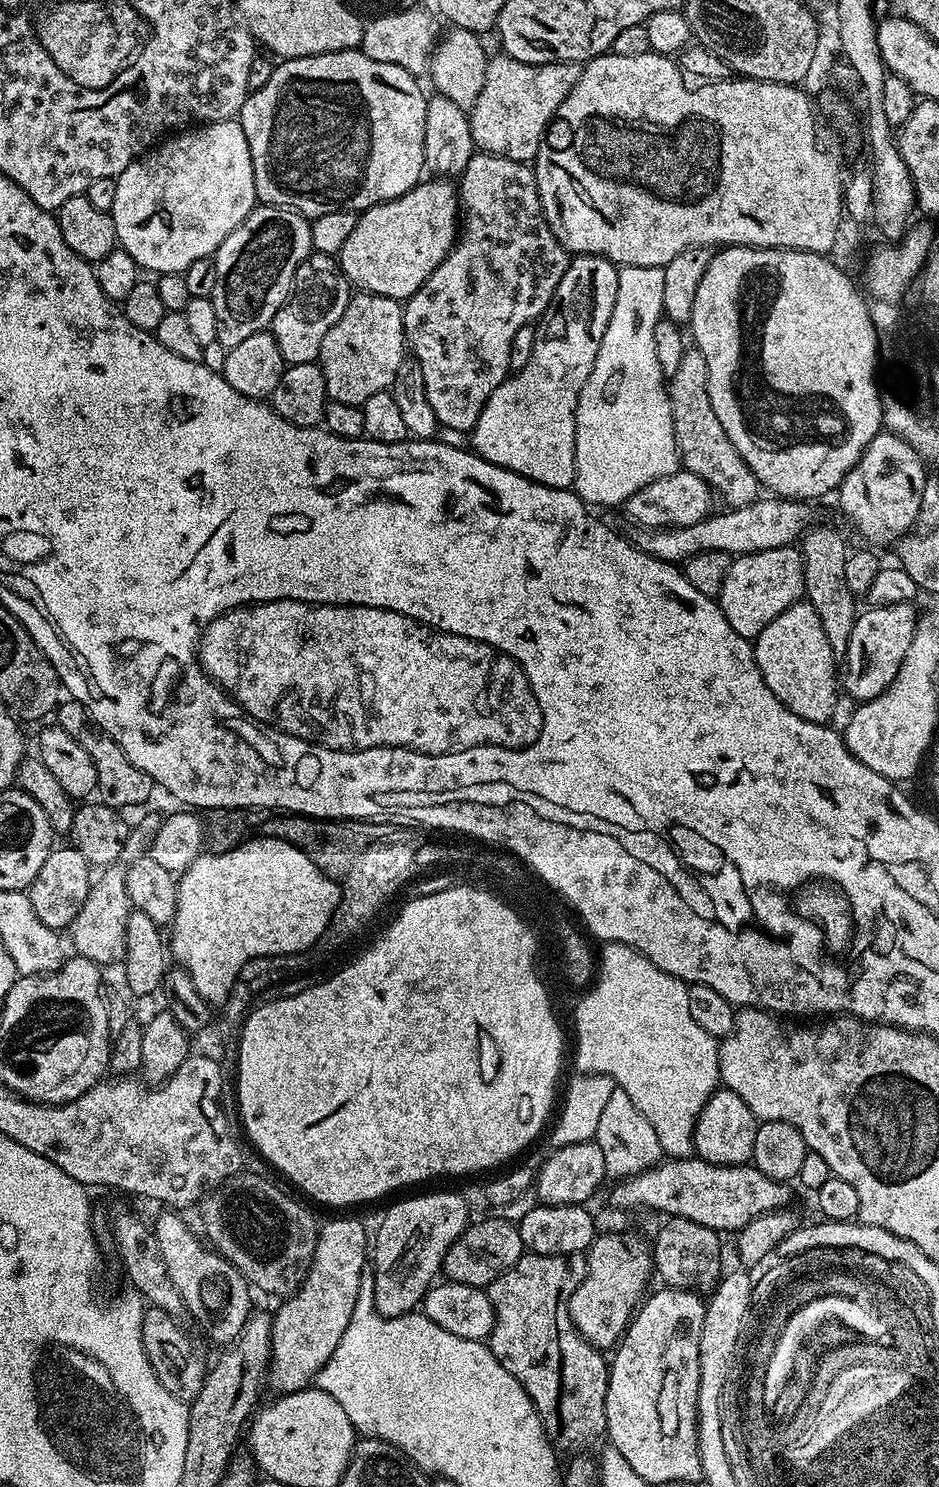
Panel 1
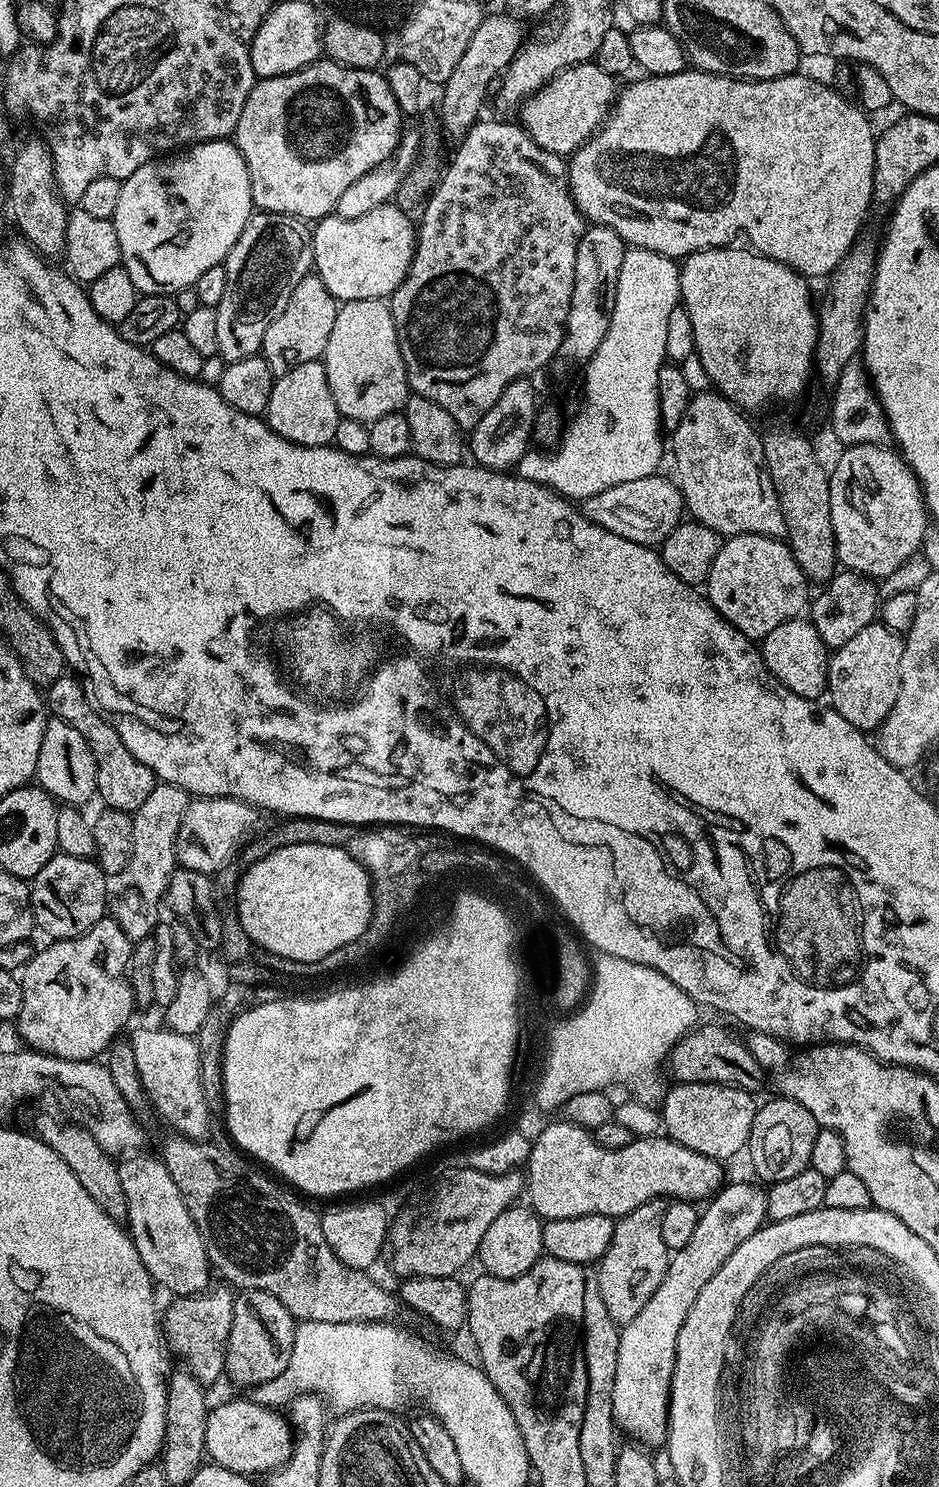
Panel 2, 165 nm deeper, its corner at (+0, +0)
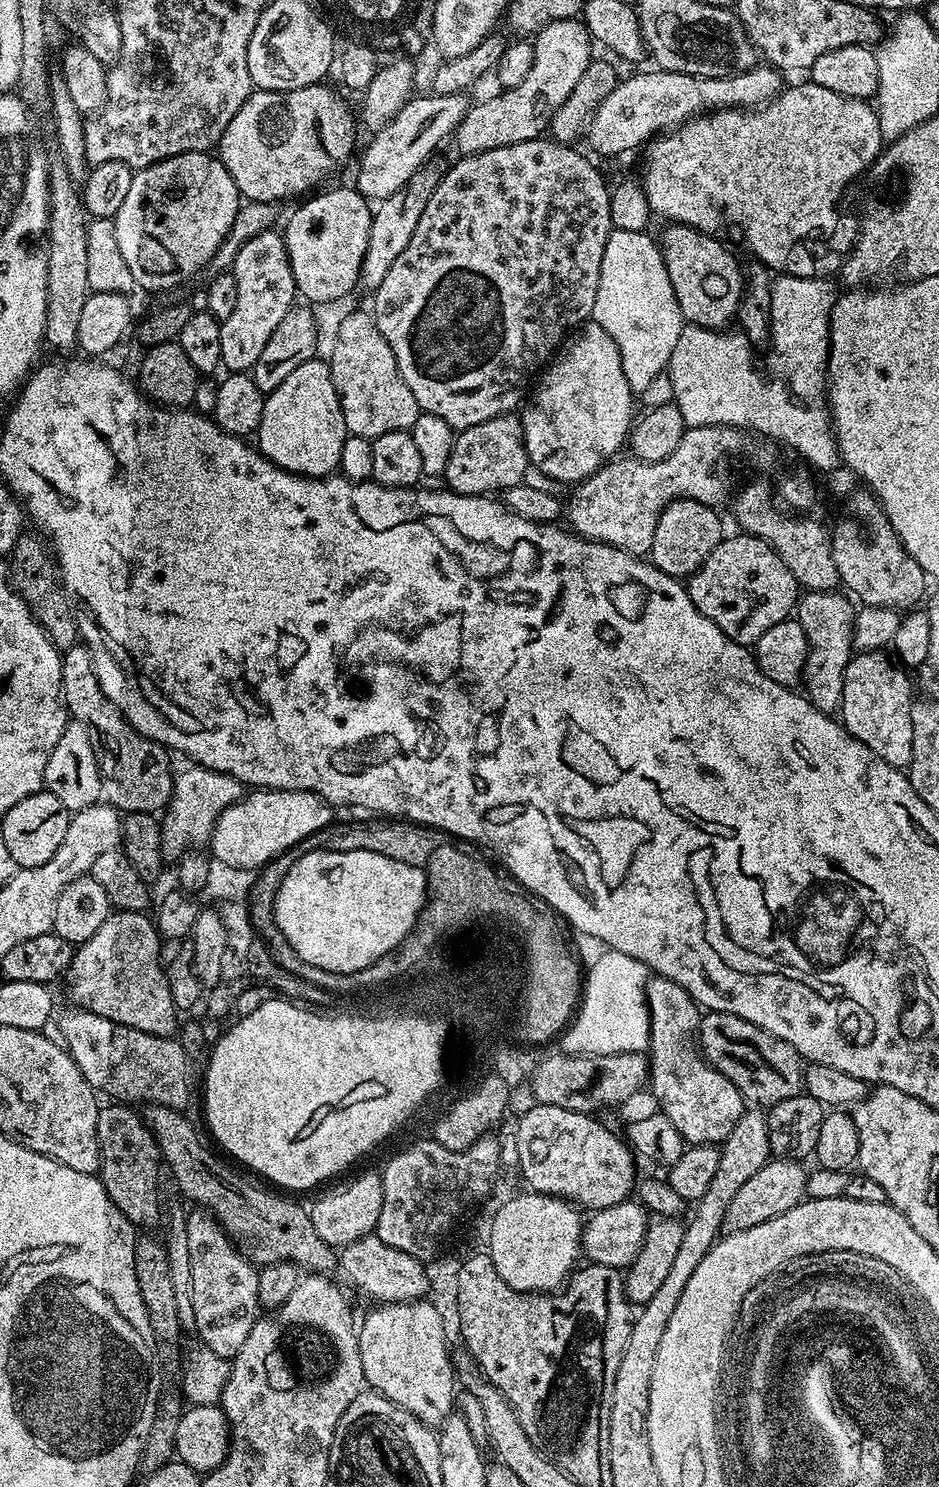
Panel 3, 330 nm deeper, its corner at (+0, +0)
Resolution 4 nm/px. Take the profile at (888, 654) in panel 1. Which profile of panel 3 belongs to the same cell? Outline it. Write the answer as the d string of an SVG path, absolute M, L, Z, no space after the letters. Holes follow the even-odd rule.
M887 651L861 652L853 655L852 661L844 671L844 685L842 686L842 698L838 709L839 719L844 728L855 740L870 746L882 762L890 766L904 770L912 759L910 753L914 750L912 739L914 738L914 726L910 722L910 710L914 703L912 696L912 684L908 681L909 673Z

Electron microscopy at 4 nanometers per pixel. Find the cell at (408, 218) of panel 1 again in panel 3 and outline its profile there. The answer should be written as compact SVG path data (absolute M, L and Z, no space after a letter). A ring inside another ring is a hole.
M355 187L323 192L309 195L303 201L305 204L289 218L288 225L282 228L297 293L313 300L308 301L313 305L332 304L357 291L362 258L370 242L373 214L369 201Z

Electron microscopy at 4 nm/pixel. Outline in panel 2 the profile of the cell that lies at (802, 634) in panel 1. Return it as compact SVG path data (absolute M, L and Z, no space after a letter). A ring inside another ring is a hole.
M797 618L782 622L782 626L774 626L774 630L770 630L770 634L763 638L762 658L772 671L772 676L778 678L778 682L782 682L794 694L813 702L819 701L825 695L830 649L822 642L811 619Z

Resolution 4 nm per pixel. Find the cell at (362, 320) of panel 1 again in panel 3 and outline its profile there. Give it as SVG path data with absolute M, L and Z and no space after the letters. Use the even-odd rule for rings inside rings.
M352 312L337 326L330 367L334 390L338 390L342 414L351 435L372 441L382 434L390 434L390 430L412 429L421 414L420 407L398 370L390 342L386 342L382 330L378 330L375 315Z

